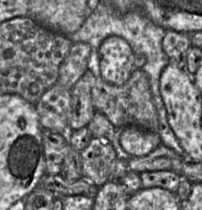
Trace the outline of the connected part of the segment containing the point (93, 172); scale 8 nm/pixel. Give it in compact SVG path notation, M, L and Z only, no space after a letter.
M92 137L88 146L80 152L83 178L100 188L111 179L117 159L111 142Z

